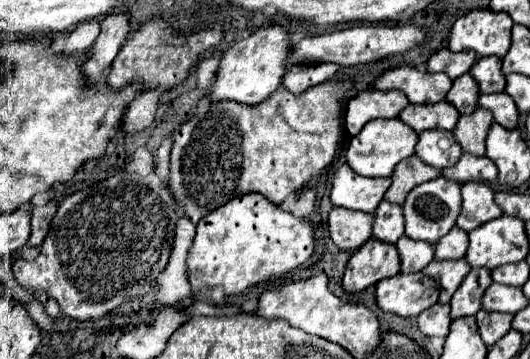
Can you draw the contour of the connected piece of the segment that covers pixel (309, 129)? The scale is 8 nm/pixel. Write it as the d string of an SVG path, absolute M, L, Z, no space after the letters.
M323 82L321 86L313 86L309 90L305 90L303 94L299 96L293 96L291 92L287 92L285 88L279 88L277 92L273 92L273 96L269 96L269 100L263 100L261 104L257 106L245 106L245 104L237 104L237 102L231 102L231 100L221 100L221 102L213 102L209 112L203 114L203 116L193 116L191 120L187 120L177 132L175 132L175 142L173 142L173 148L171 148L171 172L169 172L169 188L173 192L173 196L177 198L177 202L181 204L181 210L183 214L193 222L197 224L207 212L213 212L217 210L219 206L223 206L225 202L237 198L237 196L243 196L243 194L249 194L249 192L257 192L257 194L263 194L267 196L273 204L281 204L289 194L299 194L309 182L311 178L315 178L317 174L321 174L335 158L335 152L337 152L337 142L339 142L339 134L341 134L341 128L339 128L339 116L341 116L341 98L343 98L343 82Z

